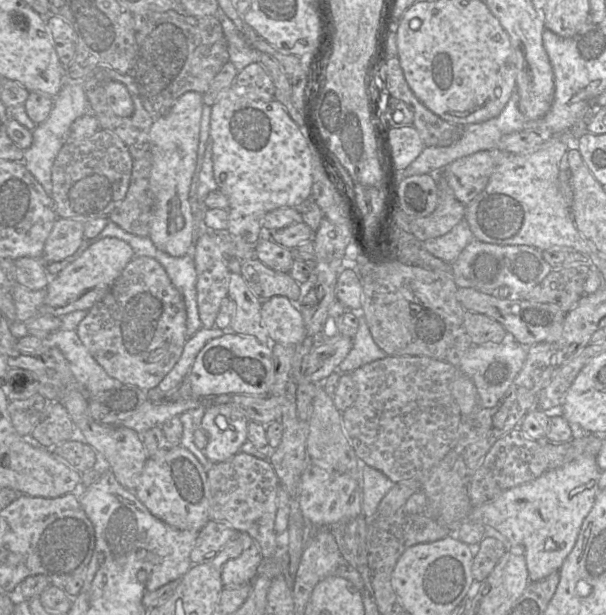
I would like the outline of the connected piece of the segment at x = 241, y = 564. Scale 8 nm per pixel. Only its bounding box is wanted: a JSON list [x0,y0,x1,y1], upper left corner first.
[222,532,264,587]

